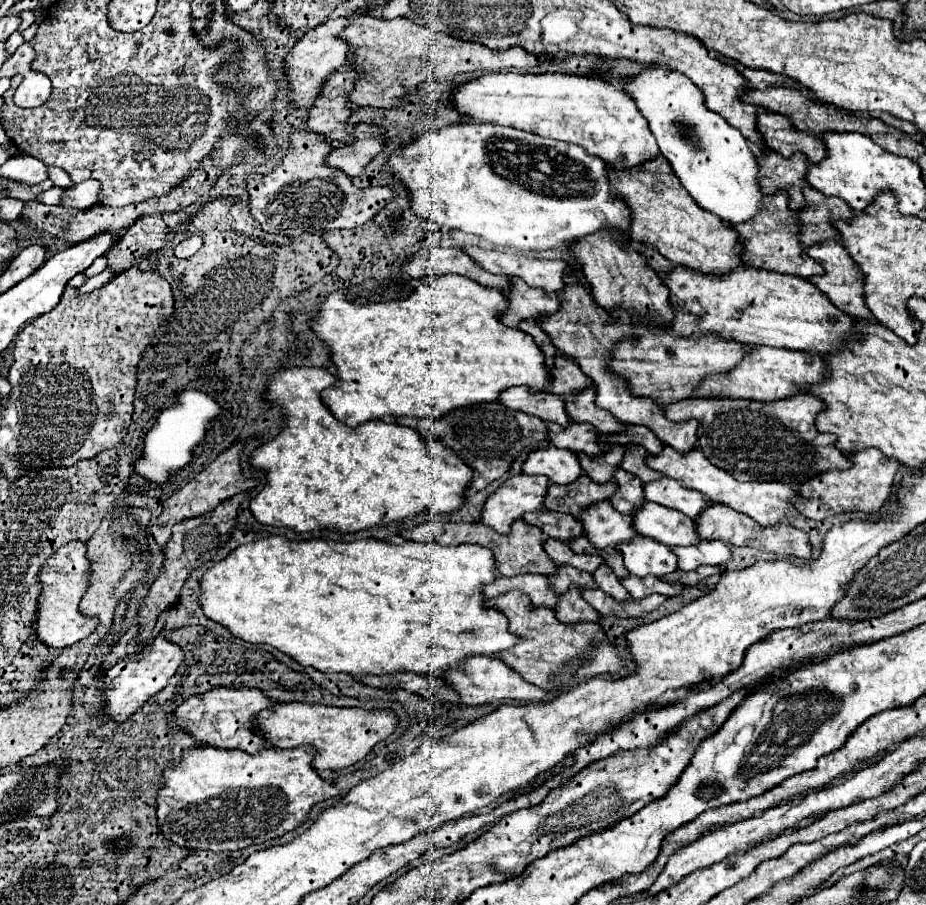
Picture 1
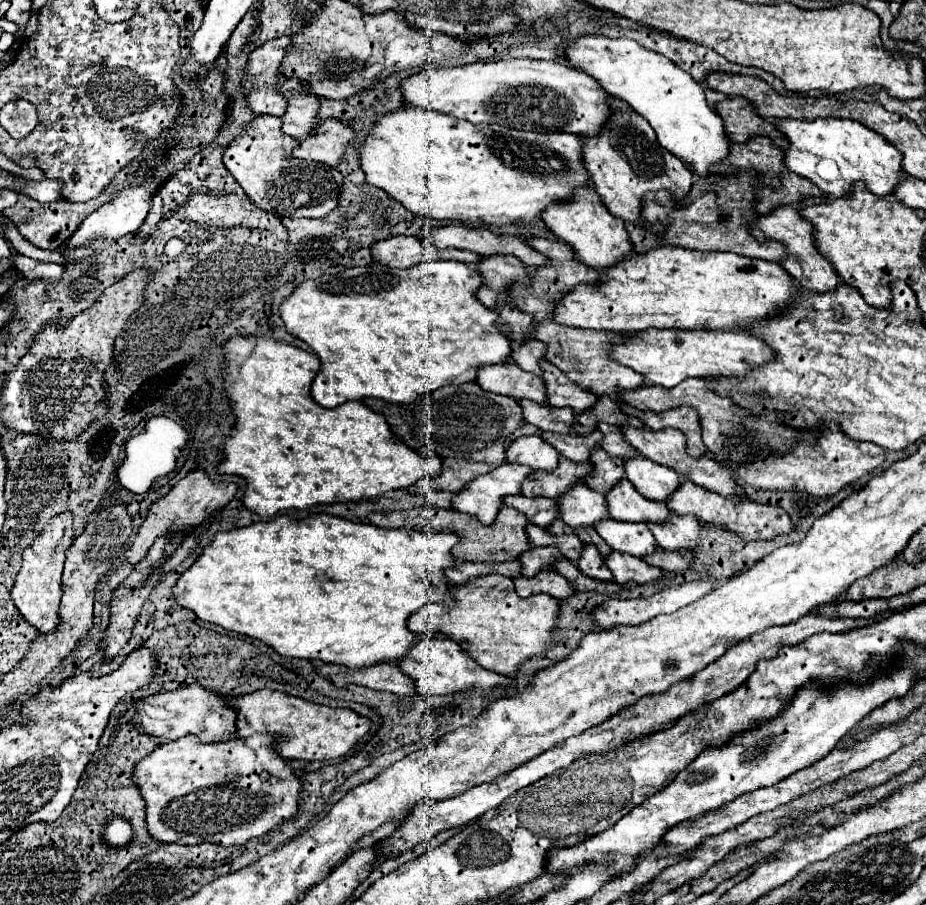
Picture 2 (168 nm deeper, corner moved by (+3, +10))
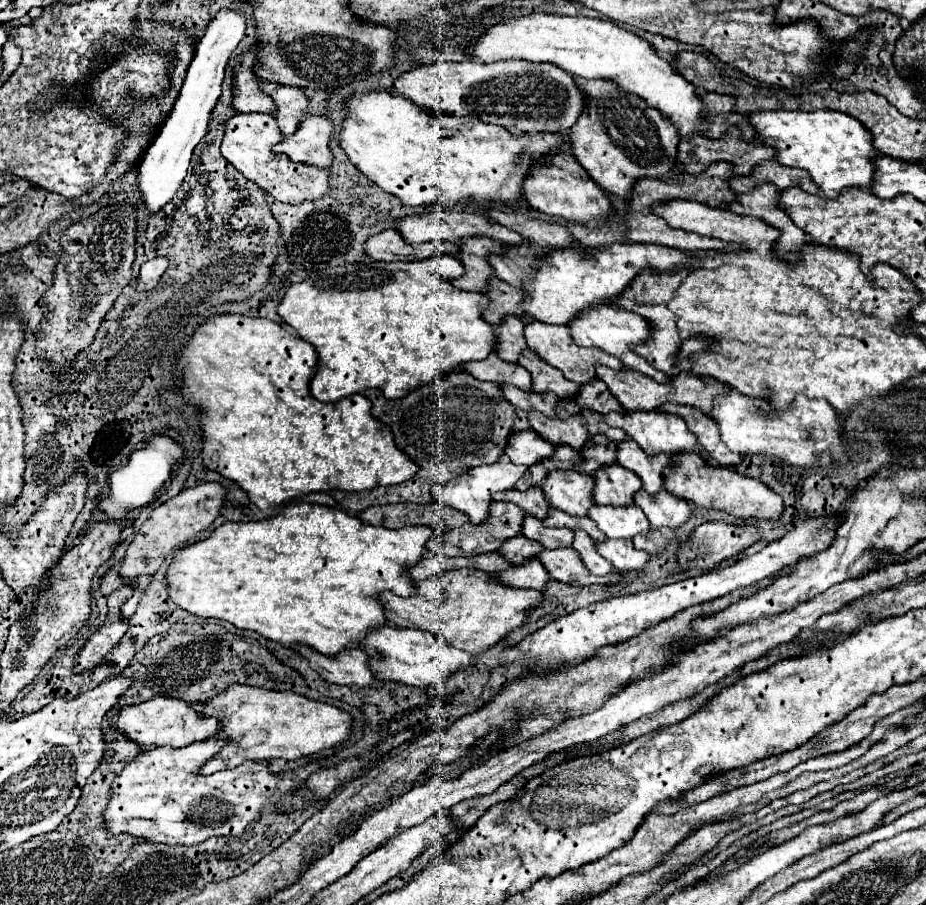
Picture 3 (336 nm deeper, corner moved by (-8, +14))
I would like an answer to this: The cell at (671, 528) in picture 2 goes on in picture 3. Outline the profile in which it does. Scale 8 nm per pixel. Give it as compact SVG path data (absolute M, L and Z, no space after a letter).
M640 489L640 493L636 493L636 497L634 497L634 503L644 511L644 515L648 517L648 521L654 529L658 529L658 527L676 529L676 527L684 525L690 517L688 503L680 497L674 497L666 489L662 489L656 495L644 493L644 489Z

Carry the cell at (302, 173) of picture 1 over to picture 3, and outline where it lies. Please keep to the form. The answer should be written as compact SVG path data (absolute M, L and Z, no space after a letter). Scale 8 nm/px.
M236 113L232 119L226 121L220 151L224 159L232 163L246 179L254 181L260 189L268 191L282 203L302 203L306 199L324 197L324 193L328 193L328 171L312 165L292 163L288 157L272 153L272 147L278 141L282 141L282 133L272 115Z

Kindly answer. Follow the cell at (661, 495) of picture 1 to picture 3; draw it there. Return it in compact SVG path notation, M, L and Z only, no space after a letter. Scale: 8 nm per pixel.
M626 437L624 441L616 443L616 461L618 465L636 473L642 479L642 487L648 493L658 493L662 489L662 469L670 463L670 457L666 453L648 457L636 445L636 441Z

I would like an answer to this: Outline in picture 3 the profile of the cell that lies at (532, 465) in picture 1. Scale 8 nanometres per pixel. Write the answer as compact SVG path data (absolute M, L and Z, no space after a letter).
M516 431L510 435L508 445L504 449L508 459L516 465L534 465L554 453L554 445L548 445L536 431Z

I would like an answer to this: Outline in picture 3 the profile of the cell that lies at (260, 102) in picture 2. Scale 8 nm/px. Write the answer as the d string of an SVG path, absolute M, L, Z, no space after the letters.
M246 51L238 57L232 77L232 107L240 113L272 113L276 105L268 95L260 93L258 77L254 75L254 63L254 51Z

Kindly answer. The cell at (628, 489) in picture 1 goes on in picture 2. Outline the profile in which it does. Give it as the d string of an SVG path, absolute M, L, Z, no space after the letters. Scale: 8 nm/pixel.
M603 449L593 451L591 463L595 469L585 477L585 483L603 495L607 495L625 477L625 461L621 457L607 455Z

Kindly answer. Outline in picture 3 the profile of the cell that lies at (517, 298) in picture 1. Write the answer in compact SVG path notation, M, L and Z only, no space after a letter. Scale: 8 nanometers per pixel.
M464 237L460 241L458 259L464 265L464 275L452 279L452 285L464 291L482 291L488 277L494 273L488 263L490 253L502 251L502 243L488 237Z

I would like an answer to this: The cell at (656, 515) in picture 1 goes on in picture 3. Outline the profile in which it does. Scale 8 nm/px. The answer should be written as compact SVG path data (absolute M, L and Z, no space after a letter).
M618 463L608 465L608 469L600 469L600 473L594 473L594 481L596 489L592 489L592 495L596 497L598 505L632 505L634 493L642 487L640 477L620 467Z

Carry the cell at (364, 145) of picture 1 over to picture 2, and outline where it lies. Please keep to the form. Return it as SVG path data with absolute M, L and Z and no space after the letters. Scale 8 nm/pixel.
M325 119L317 127L315 135L301 141L301 145L293 151L293 157L337 167L341 163L341 157L345 155L345 149L349 147L349 141L353 141L355 137L357 133L343 121Z

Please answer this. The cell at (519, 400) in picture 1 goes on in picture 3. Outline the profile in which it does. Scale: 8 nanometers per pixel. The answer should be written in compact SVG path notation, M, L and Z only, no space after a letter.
M490 353L484 361L472 361L468 365L462 365L462 369L472 373L472 377L476 377L480 381L510 383L524 391L530 391L530 383L532 383L530 373L516 363L502 361L496 353Z

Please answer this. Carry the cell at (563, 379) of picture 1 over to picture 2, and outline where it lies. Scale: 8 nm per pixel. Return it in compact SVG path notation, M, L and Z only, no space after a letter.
M527 339L525 345L521 345L519 349L513 349L511 357L521 369L541 377L541 365L539 363L545 359L545 343L537 341L537 339Z

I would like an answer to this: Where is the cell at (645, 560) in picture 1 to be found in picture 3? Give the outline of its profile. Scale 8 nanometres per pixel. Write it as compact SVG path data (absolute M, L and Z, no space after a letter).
M594 505L588 509L588 517L596 521L598 529L606 533L606 537L614 539L632 539L634 535L646 535L650 529L648 519L638 509L638 505L626 505L624 509L616 509L610 505Z

